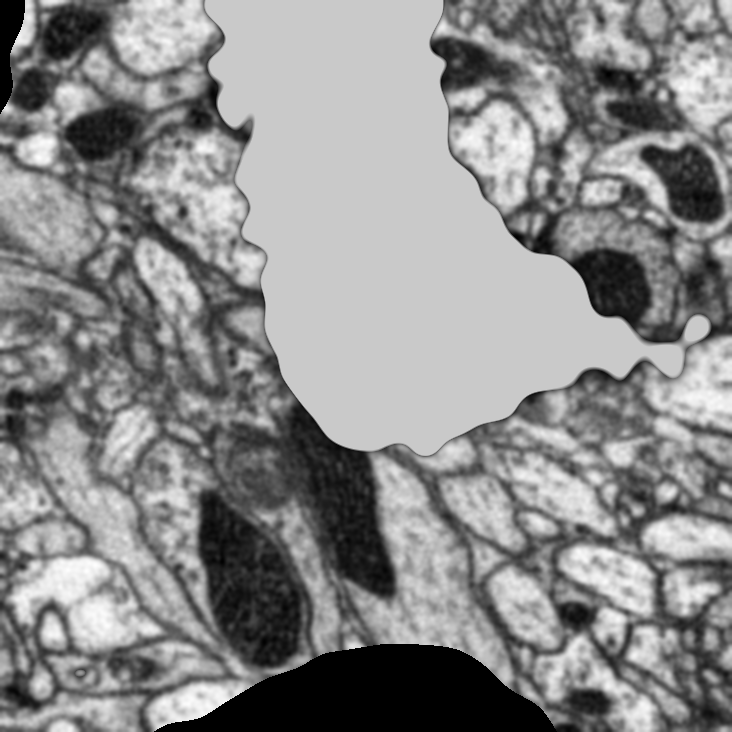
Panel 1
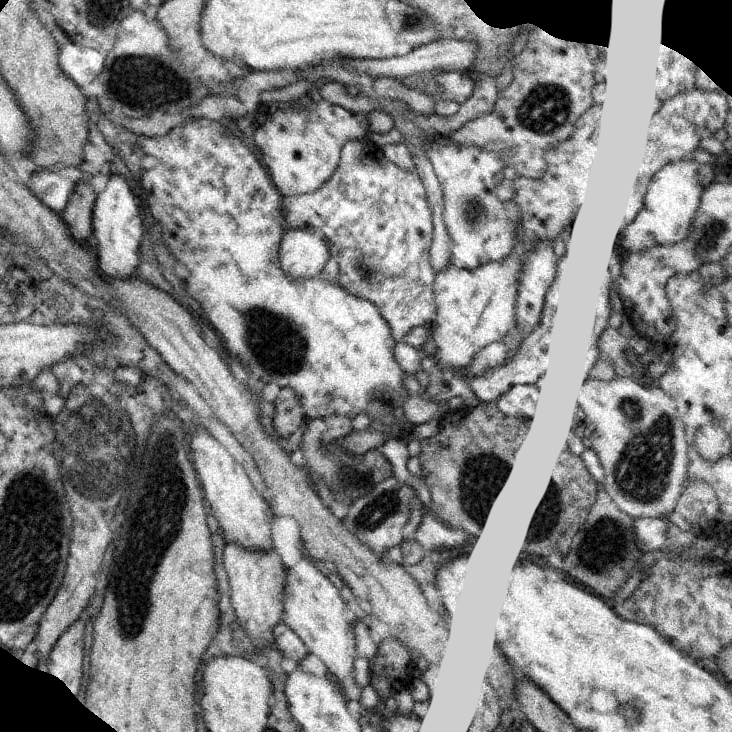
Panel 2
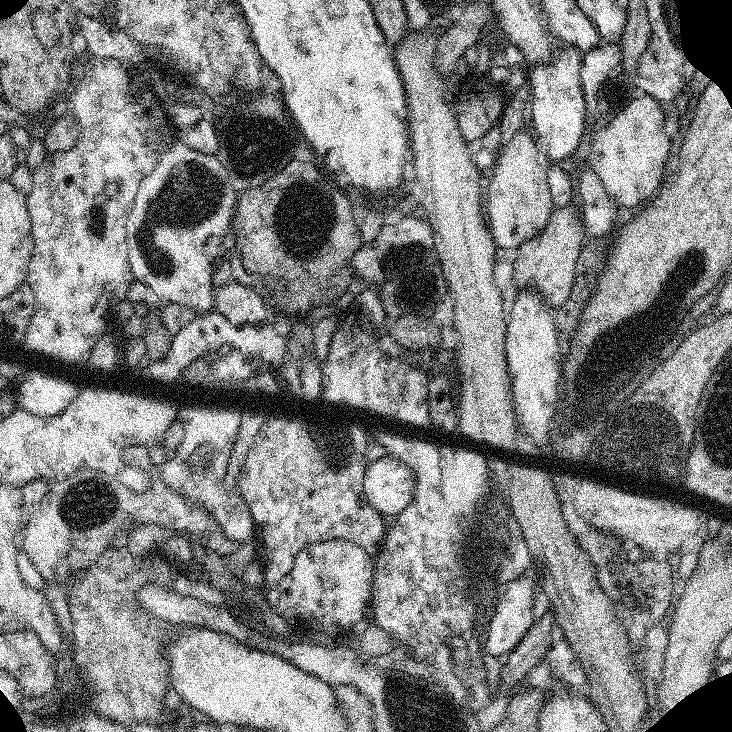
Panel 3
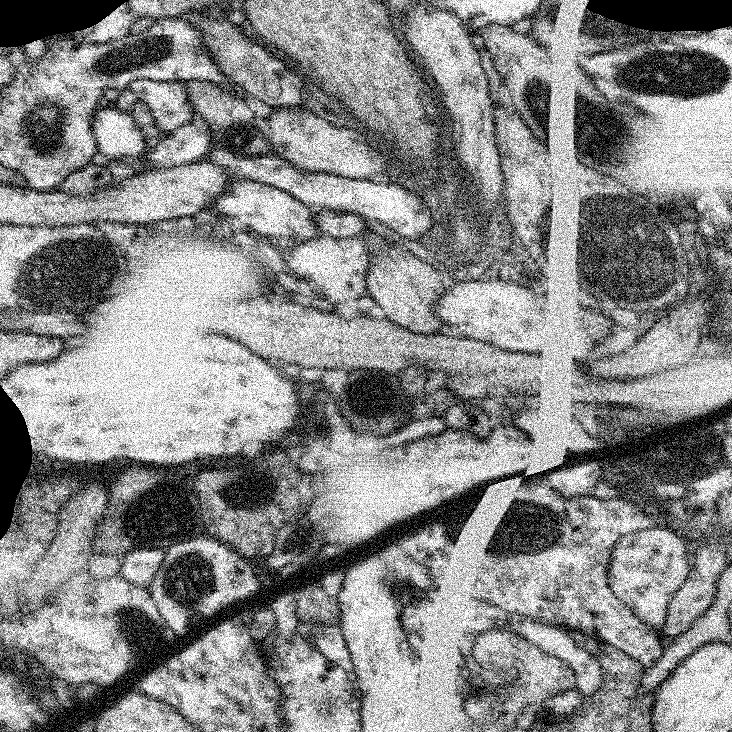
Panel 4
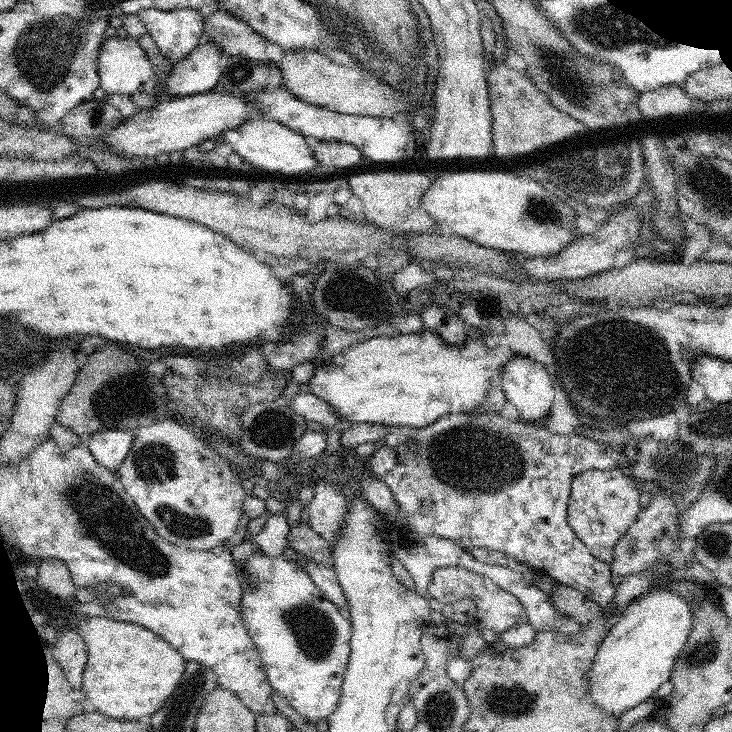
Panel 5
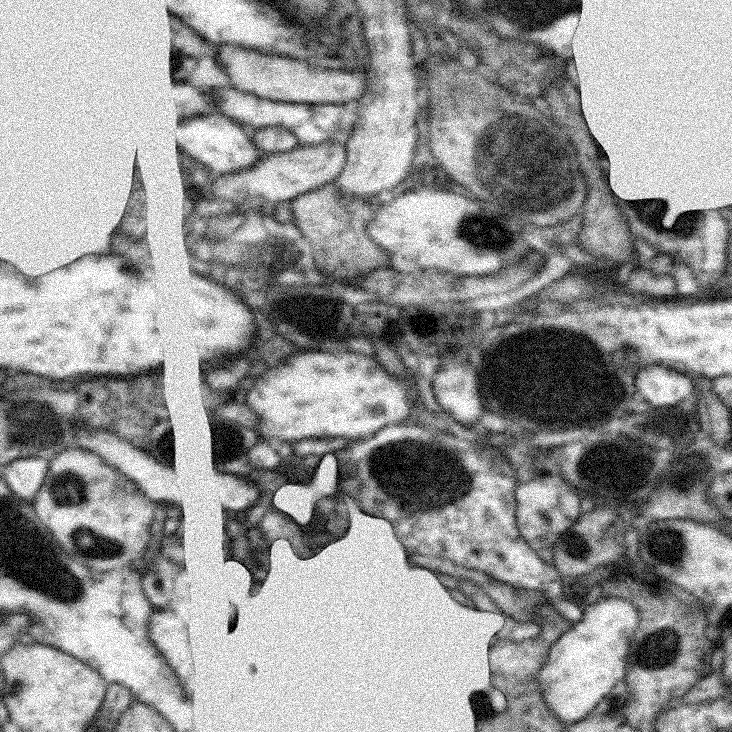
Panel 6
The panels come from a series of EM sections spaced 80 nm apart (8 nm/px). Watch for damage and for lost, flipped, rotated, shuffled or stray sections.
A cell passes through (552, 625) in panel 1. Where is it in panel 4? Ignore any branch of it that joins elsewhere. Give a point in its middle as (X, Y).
(309, 143)

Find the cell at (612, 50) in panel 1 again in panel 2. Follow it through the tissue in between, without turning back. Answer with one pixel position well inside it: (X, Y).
(720, 216)

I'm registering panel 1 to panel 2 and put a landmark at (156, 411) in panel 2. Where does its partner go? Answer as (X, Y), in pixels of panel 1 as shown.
(288, 401)

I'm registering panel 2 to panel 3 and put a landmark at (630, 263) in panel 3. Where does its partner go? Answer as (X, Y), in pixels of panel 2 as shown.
(184, 605)

